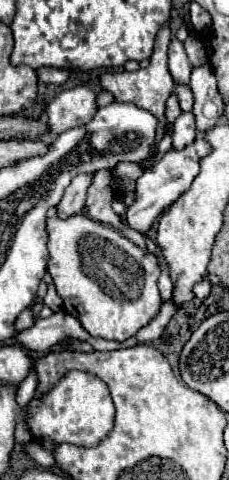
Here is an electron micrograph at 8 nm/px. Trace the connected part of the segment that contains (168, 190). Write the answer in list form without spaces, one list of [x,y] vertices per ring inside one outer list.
[[[199,135],[191,145],[187,145],[185,149],[177,151],[171,149],[167,151],[151,169],[147,169],[139,179],[137,179],[137,203],[127,207],[127,223],[131,229],[139,231],[139,233],[147,233],[149,227],[153,225],[155,217],[173,201],[177,201],[181,197],[181,193],[187,191],[187,187],[191,187],[195,175],[199,175],[199,163],[203,157],[207,157],[213,151],[213,147],[209,145],[209,141],[205,139],[205,135]]]

